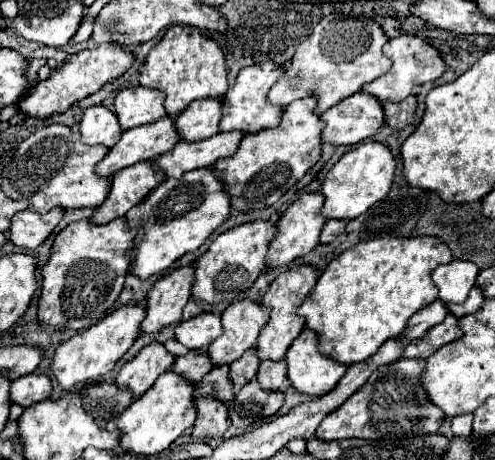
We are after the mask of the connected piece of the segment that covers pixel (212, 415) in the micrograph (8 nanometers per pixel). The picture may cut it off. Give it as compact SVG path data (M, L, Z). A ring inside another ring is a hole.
M207 396L195 400L197 420L189 430L191 436L205 440L205 438L221 438L227 430L227 408L223 402Z

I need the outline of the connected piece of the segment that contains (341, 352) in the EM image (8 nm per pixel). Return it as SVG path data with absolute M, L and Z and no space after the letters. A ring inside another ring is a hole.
M383 236L361 242L323 270L297 312L305 318L305 328L317 334L321 354L347 366L363 362L385 340L399 336L417 310L437 300L431 272L447 262L451 262L449 250L433 236Z

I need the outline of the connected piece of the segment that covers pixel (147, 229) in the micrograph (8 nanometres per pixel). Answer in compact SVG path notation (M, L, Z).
M213 168L191 170L179 180L167 178L155 186L125 218L131 230L137 228L137 232L143 234L135 244L131 274L147 280L157 272L165 272L183 254L195 252L229 218L229 196L225 196L223 184L217 180Z

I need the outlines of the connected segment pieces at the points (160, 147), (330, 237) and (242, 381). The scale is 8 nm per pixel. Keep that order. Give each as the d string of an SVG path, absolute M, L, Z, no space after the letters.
M167 116L153 124L125 130L121 140L109 148L107 156L95 166L95 174L111 178L115 172L127 166L143 160L153 160L155 156L169 152L179 140L181 136L177 136L173 120Z
M327 220L325 226L323 226L323 230L321 230L319 242L321 242L321 244L329 244L329 242L333 242L343 230L345 230L345 222L343 222L343 220Z
M249 348L239 360L235 360L235 362L229 366L229 378L231 378L231 382L233 382L235 392L241 390L245 384L249 384L249 382L255 378L257 368L259 368L259 360L257 360L253 348Z

